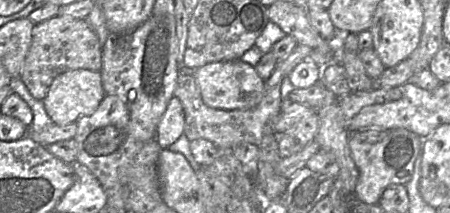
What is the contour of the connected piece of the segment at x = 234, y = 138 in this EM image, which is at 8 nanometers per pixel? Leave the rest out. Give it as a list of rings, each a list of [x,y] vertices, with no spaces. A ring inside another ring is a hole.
[[[298,45],[288,57],[278,61],[273,73],[265,81],[264,96],[261,102],[255,108],[249,110],[223,110],[207,106],[202,100],[193,74],[179,73],[174,96],[181,101],[184,109],[184,133],[188,140],[191,142],[196,139],[206,139],[211,141],[218,149],[233,149],[241,143],[251,143],[259,146],[267,132],[267,126],[272,126],[273,129],[273,121],[280,112],[282,103],[280,87],[283,79],[288,77],[299,63],[310,61],[309,56],[312,52],[312,48]]]

